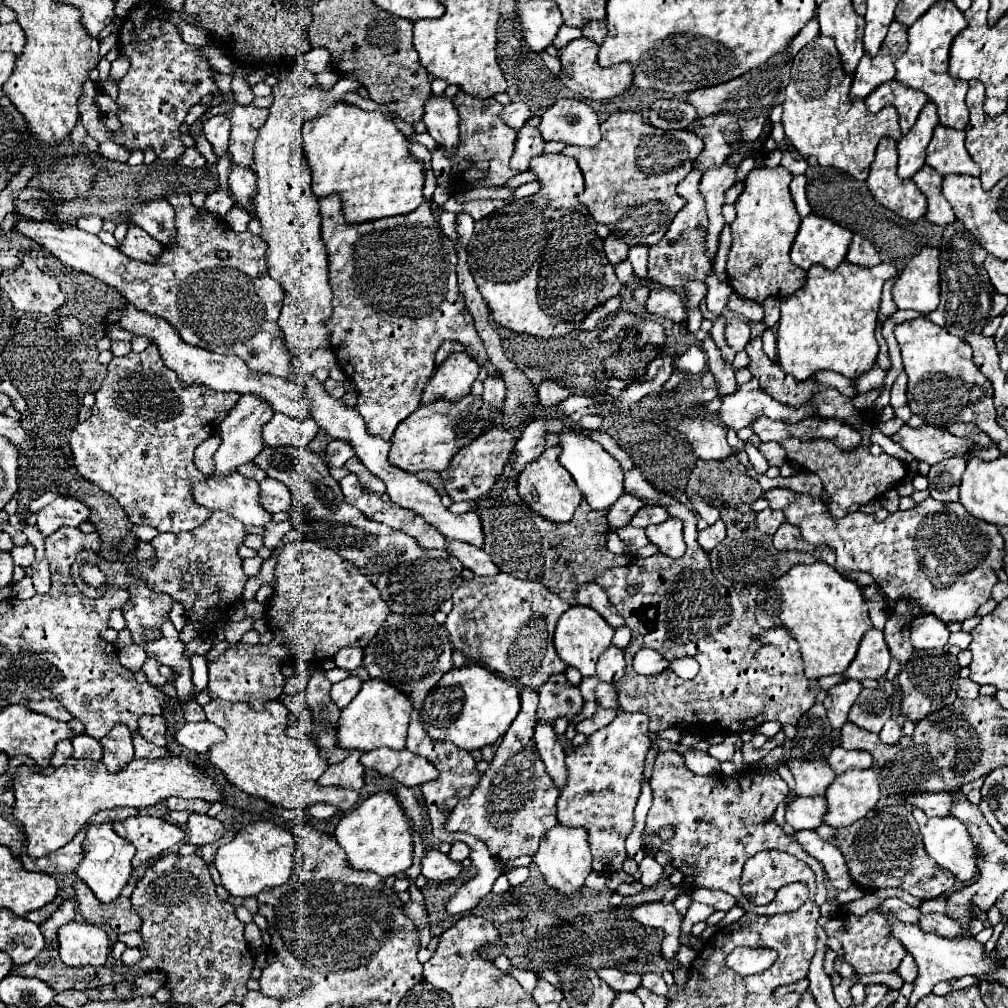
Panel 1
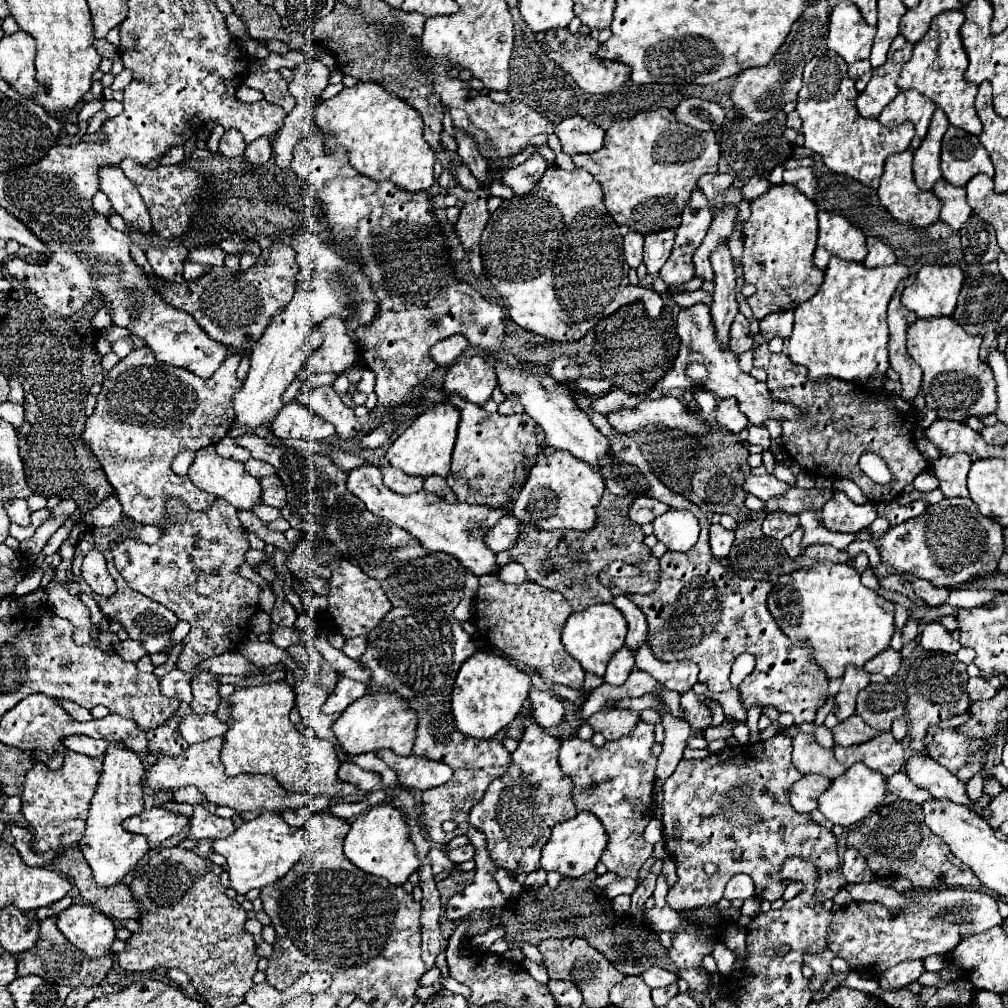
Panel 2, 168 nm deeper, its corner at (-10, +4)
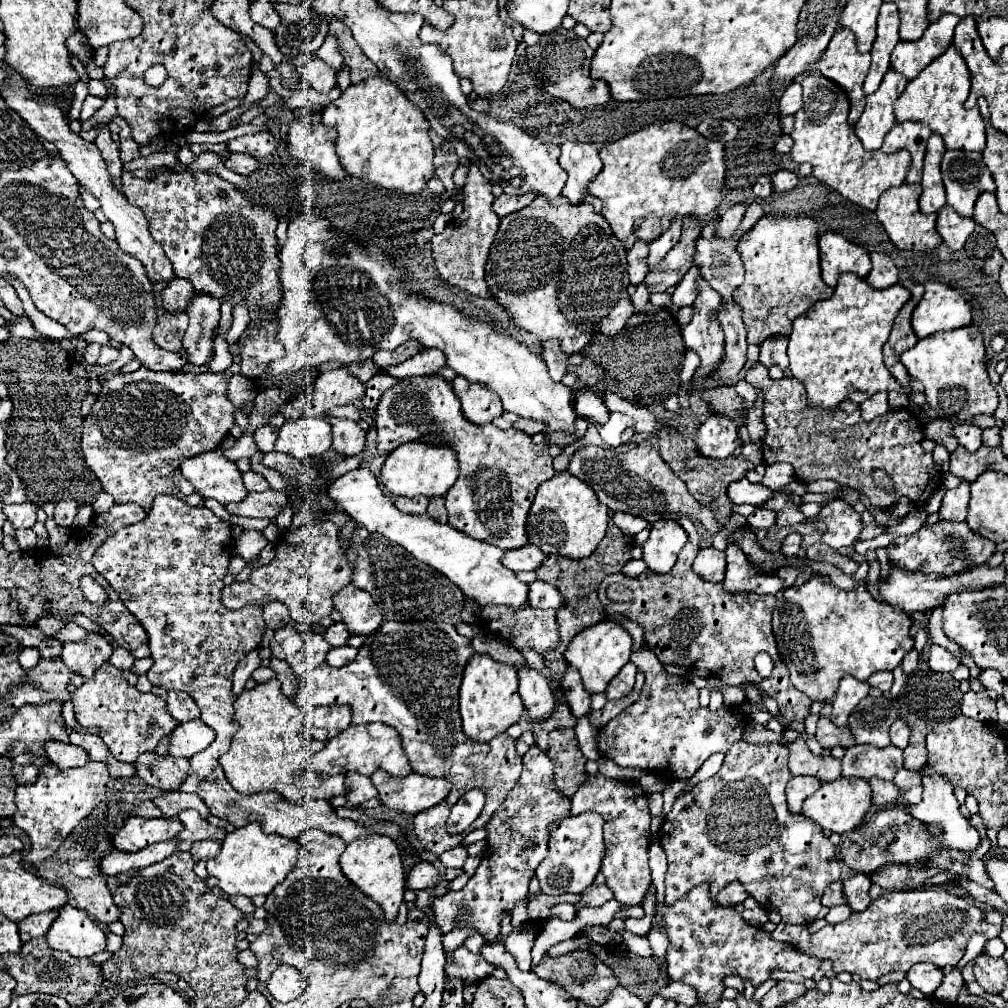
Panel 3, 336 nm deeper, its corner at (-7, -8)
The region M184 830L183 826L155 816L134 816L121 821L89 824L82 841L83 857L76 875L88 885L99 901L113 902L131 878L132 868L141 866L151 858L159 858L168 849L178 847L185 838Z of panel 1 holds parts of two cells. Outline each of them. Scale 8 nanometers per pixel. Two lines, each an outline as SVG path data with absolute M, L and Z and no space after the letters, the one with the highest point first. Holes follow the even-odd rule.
M134 816L112 822L115 832L135 846L132 868L153 858L159 858L165 851L178 847L185 838L185 827L170 820L155 816Z
M104 822L89 824L82 848L83 857L76 870L78 879L84 881L102 903L115 901L131 878L135 846L114 831L112 822Z

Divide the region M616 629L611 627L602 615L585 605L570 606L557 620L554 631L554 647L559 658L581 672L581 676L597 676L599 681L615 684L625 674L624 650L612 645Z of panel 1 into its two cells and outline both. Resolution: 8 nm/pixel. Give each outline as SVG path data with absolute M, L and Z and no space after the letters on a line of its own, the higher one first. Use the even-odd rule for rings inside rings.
M585 605L570 606L557 620L554 631L554 647L559 658L568 665L581 672L581 676L596 675L596 663L601 653L612 645L616 629L611 627L602 615Z
M609 646L604 653L598 657L596 663L596 676L599 681L615 684L625 674L625 655L624 650Z

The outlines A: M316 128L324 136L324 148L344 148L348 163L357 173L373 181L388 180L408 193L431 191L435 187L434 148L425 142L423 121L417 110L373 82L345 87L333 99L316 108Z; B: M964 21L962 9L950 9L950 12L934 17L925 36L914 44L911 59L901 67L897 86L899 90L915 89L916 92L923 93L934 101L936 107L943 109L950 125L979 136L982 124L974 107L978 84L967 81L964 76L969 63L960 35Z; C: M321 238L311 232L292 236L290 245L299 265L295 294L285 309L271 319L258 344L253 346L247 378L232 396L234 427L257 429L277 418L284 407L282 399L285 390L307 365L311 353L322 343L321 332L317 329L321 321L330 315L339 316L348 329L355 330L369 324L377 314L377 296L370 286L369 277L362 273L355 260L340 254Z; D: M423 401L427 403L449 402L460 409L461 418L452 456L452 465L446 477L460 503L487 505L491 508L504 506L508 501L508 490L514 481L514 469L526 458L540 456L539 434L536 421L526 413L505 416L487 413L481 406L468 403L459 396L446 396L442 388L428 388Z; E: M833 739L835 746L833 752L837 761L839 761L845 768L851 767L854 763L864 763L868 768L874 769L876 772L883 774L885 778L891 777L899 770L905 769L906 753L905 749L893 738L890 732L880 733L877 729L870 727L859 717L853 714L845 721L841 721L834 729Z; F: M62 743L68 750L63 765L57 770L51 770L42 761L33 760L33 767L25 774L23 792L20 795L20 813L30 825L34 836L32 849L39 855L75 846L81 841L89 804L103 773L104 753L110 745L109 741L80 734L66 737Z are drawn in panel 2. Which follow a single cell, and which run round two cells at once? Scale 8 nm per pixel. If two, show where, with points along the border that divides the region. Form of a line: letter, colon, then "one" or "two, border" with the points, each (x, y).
A: one
B: one
C: one
D: one
E: two, border (880, 733), (858, 744), (836, 744)
F: two, border (68, 750), (74, 750), (89, 756), (103, 756)

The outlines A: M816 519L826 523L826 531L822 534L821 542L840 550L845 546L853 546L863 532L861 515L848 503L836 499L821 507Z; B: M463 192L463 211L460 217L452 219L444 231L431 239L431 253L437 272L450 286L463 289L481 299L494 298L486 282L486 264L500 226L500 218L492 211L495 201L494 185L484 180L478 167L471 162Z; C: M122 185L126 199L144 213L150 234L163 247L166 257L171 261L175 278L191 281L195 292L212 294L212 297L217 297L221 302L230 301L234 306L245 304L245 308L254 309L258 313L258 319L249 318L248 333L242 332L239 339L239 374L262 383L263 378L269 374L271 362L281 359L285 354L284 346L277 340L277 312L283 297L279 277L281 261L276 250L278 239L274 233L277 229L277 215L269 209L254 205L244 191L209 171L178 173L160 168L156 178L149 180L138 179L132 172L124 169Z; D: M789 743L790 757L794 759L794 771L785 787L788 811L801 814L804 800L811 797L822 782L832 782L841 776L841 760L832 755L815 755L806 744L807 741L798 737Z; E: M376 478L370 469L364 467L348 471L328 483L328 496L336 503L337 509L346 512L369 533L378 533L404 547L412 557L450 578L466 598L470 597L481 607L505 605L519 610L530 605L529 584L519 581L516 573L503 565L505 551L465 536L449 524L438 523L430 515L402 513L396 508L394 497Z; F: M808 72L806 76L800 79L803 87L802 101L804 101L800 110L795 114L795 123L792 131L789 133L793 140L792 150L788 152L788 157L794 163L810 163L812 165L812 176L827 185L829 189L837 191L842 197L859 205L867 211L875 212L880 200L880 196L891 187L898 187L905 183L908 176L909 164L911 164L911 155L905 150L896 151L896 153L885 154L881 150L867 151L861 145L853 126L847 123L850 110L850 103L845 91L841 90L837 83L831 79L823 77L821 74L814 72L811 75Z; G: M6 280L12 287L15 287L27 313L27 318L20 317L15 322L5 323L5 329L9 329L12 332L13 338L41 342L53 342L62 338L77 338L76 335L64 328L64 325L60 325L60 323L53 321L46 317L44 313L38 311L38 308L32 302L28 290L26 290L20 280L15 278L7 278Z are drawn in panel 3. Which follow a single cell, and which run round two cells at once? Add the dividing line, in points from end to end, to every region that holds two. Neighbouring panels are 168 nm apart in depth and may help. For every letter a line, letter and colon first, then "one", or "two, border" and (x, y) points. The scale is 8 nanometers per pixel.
A: one
B: one
C: one
D: two, border (793, 776), (796, 774), (813, 775), (821, 782)
E: one
F: one
G: two, border (26, 318), (39, 332), (50, 336), (54, 340)

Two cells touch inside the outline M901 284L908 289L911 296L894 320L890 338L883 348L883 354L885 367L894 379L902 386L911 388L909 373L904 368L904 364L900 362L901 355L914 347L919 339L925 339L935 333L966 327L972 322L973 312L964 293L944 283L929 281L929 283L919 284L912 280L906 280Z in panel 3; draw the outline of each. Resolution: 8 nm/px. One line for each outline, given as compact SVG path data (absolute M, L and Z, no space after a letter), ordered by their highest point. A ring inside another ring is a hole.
M912 280L901 282L905 289L911 293L910 299L900 309L898 316L894 320L894 325L890 338L883 348L884 364L896 381L906 388L911 388L909 373L904 364L900 362L900 357L906 350L911 349L918 342L918 337L911 324L912 312L916 309L921 297L924 296L924 284L915 283Z
M934 281L925 283L924 287L924 296L911 317L918 339L971 324L973 312L962 291Z

